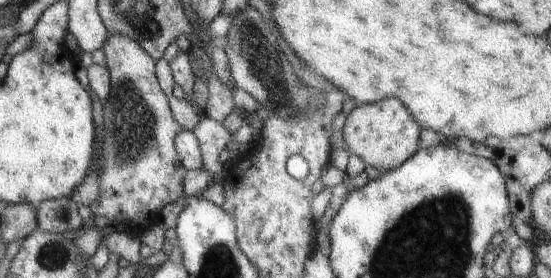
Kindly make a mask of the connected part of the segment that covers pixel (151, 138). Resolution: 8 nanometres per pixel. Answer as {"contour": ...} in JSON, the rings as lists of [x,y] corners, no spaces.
{"contour":[[[109,34],[103,51],[106,54],[105,65],[109,68],[111,84],[109,98],[102,102],[105,128],[102,145],[103,168],[100,175],[102,192],[98,200],[88,204],[88,207],[94,217],[107,217],[116,231],[140,237],[141,232],[151,225],[149,217],[152,212],[161,211],[183,195],[183,178],[187,169],[184,168],[174,144],[174,138],[182,128],[168,106],[168,94],[164,93],[162,84],[156,78],[156,61],[138,42],[119,34]]]}

